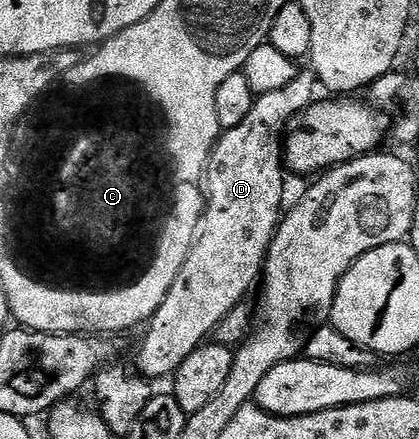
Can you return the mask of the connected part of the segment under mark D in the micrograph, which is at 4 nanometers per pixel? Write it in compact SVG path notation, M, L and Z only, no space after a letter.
M303 71L296 72L295 78L289 83L285 83L285 87L281 87L279 91L269 91L268 93L260 93L256 96L253 111L249 111L249 115L245 115L245 119L241 119L241 123L237 123L237 127L226 130L220 136L211 155L210 164L212 166L219 165L219 170L211 177L211 193L205 197L205 212L202 219L202 225L199 236L195 238L195 243L191 247L191 253L185 259L185 263L181 267L181 271L177 271L177 279L173 279L173 287L169 287L169 291L165 295L165 299L161 303L161 307L157 307L157 311L151 317L149 324L146 326L147 334L143 337L143 346L139 349L139 365L142 376L148 379L156 379L155 377L170 378L175 370L181 367L181 363L185 363L185 359L189 359L189 355L193 355L193 351L197 351L199 345L204 344L218 329L219 325L229 315L229 311L233 311L237 306L244 304L247 292L251 289L251 284L260 280L263 272L263 263L267 259L267 252L271 246L271 240L275 238L275 230L279 228L281 214L284 212L283 205L283 173L285 174L285 138L289 132L289 126L298 118L305 110L314 105L321 97L321 84L319 78L314 72Z

